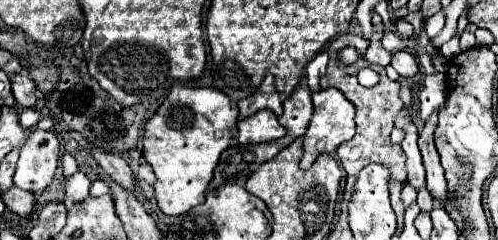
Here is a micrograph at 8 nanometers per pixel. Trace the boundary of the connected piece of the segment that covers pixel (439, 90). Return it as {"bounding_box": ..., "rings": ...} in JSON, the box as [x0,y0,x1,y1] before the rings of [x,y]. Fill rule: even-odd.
{"bounding_box":[419,73,447,121],"rings":[[[431,73],[425,77],[423,87],[419,91],[419,117],[425,121],[439,103],[447,97],[447,77],[443,73]]]}

